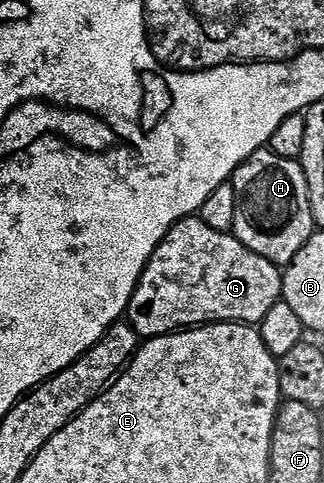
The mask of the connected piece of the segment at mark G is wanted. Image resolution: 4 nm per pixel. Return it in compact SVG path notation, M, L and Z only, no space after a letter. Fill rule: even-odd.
M193 215L179 221L148 260L148 266L142 271L138 287L128 304L126 320L141 339L164 337L167 333L213 323L239 323L256 327L262 319L266 319L266 311L282 300L283 292L281 266L250 251L250 247L242 244L232 233L214 231L214 227L206 227L199 216Z

